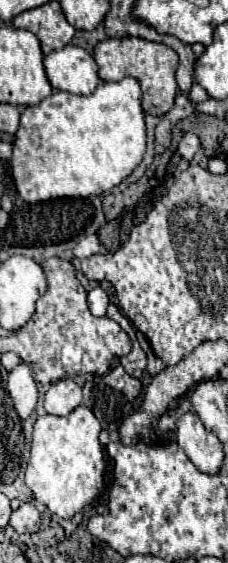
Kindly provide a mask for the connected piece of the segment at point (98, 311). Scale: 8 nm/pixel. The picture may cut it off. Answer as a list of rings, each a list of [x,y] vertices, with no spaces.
[[[96,286],[94,290],[88,292],[88,306],[90,306],[90,312],[94,316],[104,316],[108,304],[110,304],[110,298],[100,286]]]

